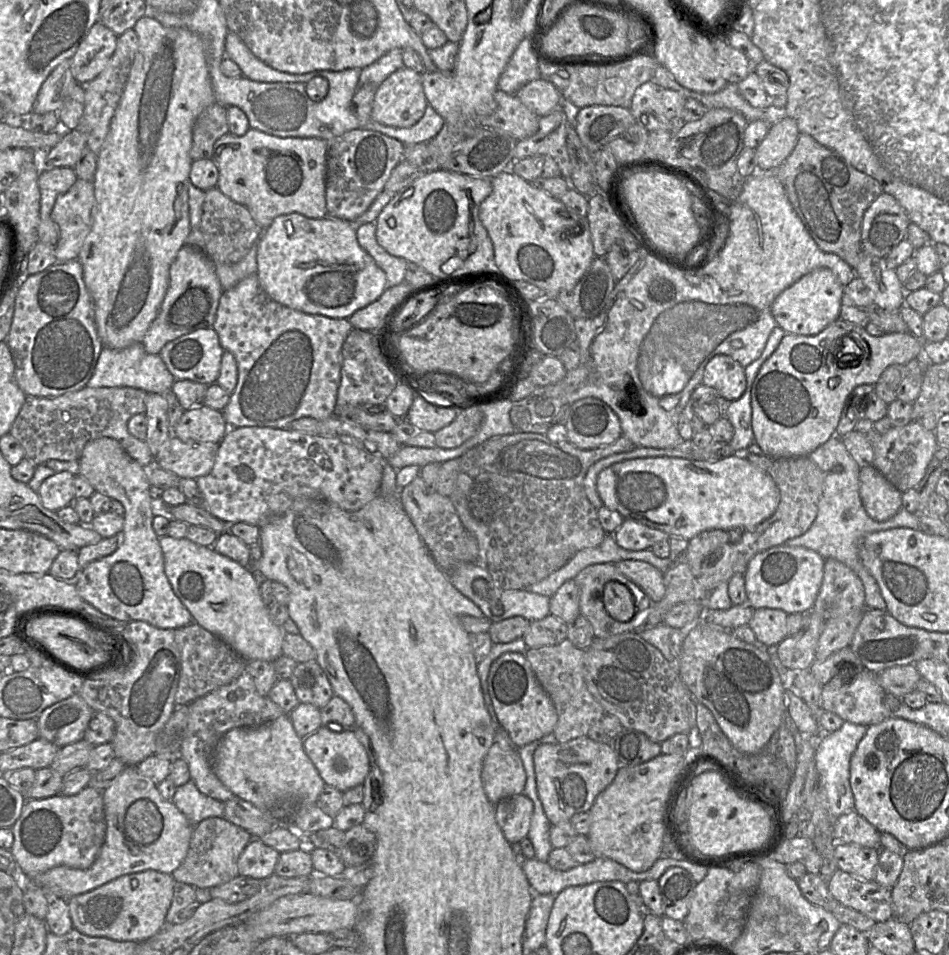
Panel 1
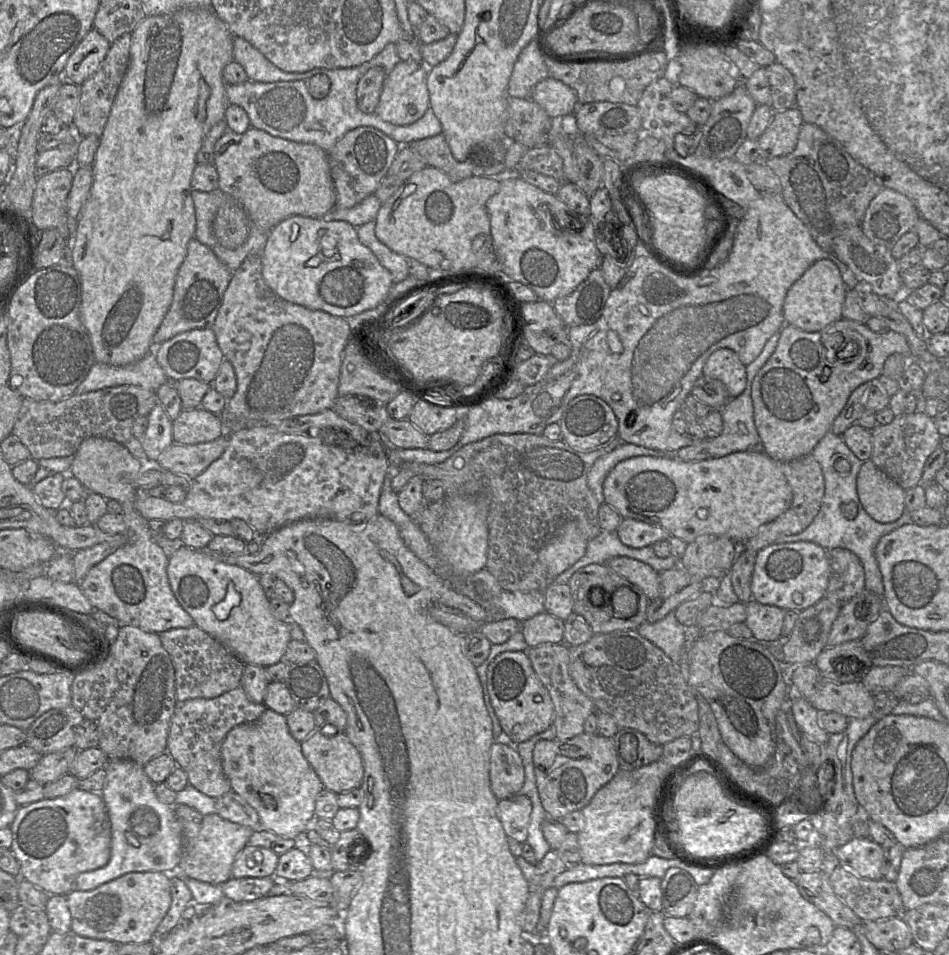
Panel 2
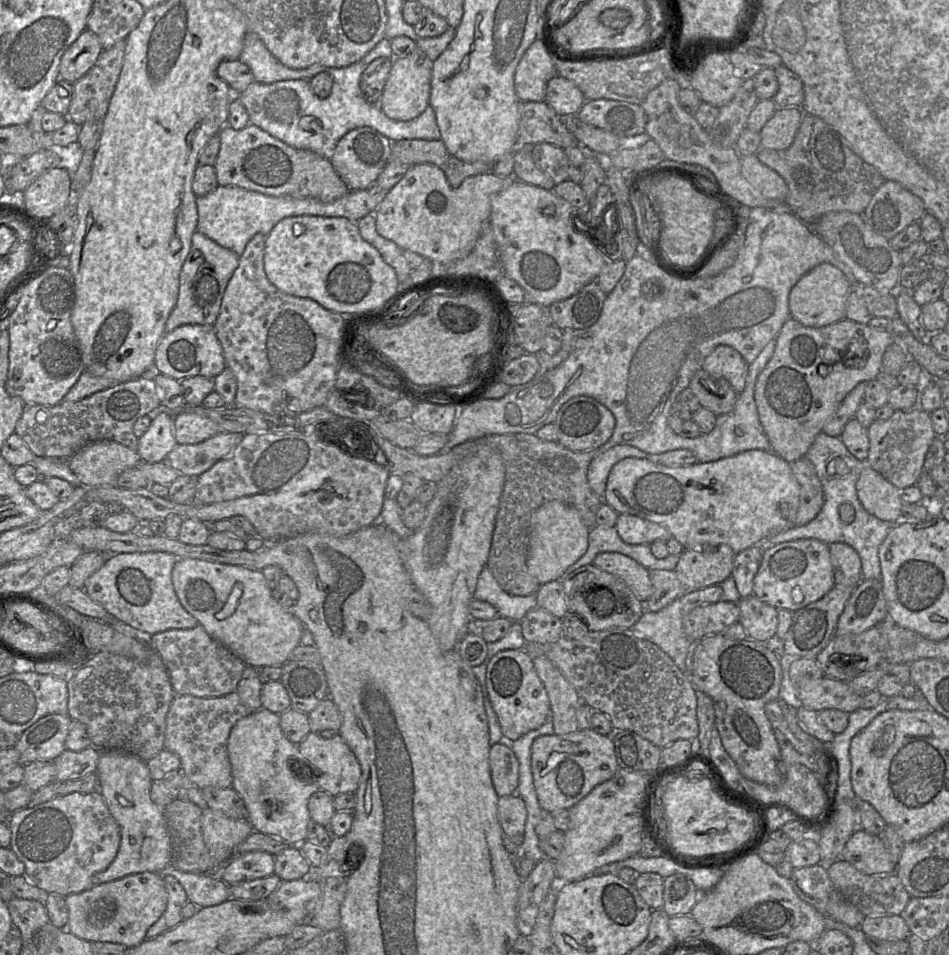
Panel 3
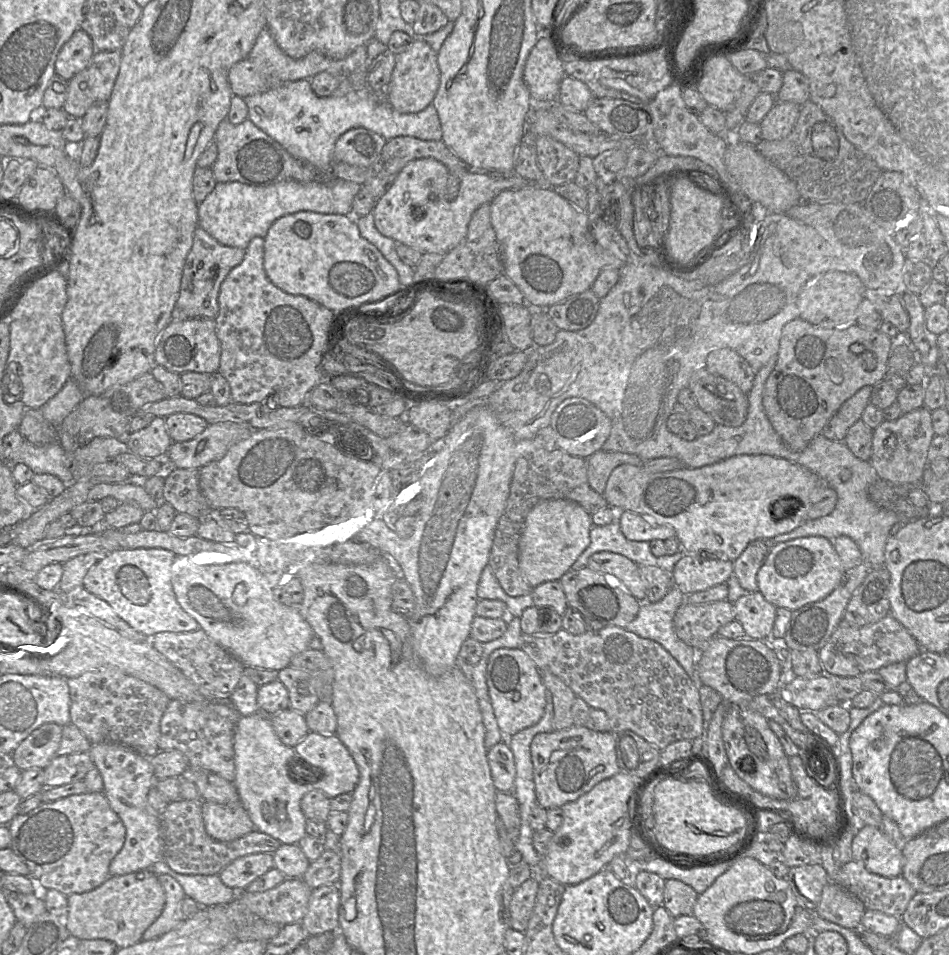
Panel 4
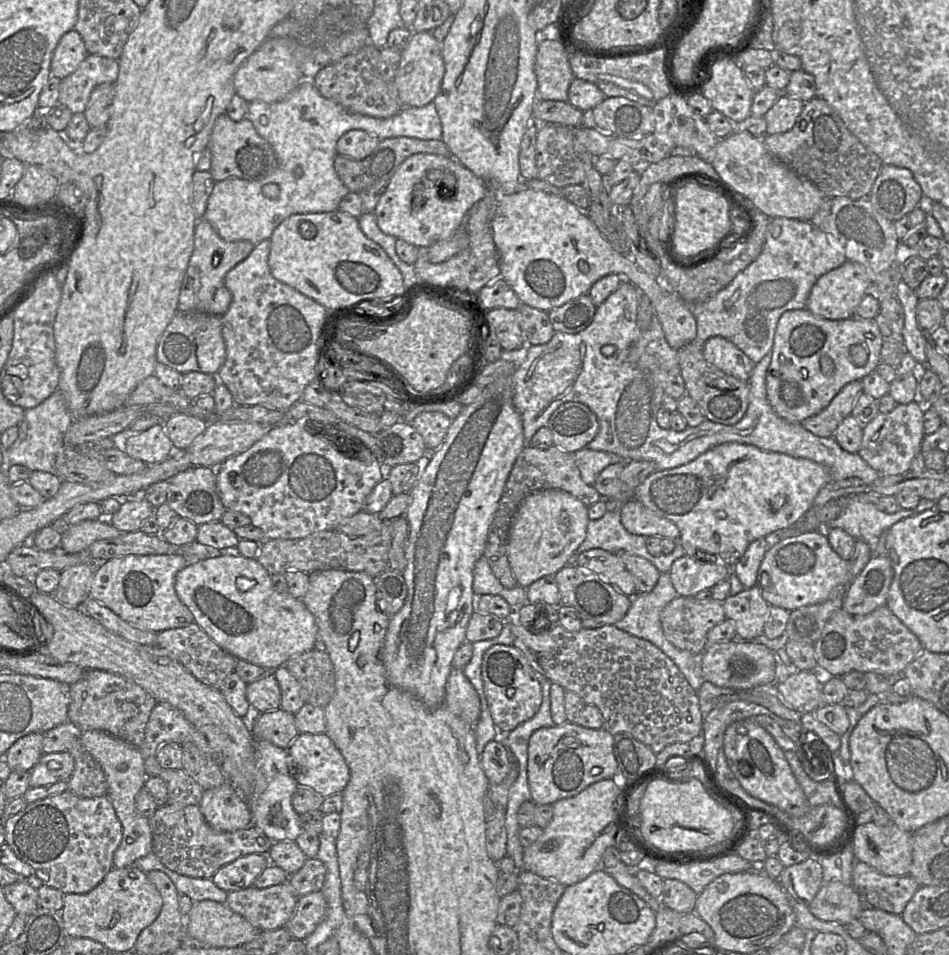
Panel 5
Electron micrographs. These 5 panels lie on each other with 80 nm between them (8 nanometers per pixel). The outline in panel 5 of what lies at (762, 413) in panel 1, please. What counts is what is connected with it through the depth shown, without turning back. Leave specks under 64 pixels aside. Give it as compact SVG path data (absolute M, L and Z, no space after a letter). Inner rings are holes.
M808 309L784 312L777 324L772 347L772 360L766 373L767 399L773 410L789 422L801 423L820 413L848 383L862 380L876 371L880 363L883 336L875 319L852 316L848 319L829 320L814 315ZM866 333L874 335L869 339Z

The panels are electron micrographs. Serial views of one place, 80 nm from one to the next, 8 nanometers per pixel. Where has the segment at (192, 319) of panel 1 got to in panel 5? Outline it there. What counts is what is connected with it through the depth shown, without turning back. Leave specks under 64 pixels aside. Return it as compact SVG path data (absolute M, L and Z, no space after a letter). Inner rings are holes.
M205 218L198 219L194 232L194 249L181 285L177 312L200 312L222 317L232 302L232 294L224 284L225 276L245 260L254 247L249 241L225 241Z

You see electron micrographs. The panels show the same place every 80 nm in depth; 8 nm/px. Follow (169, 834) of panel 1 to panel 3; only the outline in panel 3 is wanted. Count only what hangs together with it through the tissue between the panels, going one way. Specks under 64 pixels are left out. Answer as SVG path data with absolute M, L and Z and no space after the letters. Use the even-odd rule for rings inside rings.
M100 751L96 772L99 778L99 792L120 827L121 842L109 867L92 877L93 886L146 871L161 874L171 865L171 839L164 818L164 809L150 798L153 780L147 763L123 751Z

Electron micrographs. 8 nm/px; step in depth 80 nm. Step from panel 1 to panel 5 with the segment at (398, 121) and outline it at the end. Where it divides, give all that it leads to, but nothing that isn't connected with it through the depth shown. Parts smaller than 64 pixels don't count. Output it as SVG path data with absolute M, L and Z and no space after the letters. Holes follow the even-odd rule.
M412 31L412 37L401 52L399 66L392 80L403 106L419 108L434 100L445 72L441 49L442 43L434 38L431 31Z

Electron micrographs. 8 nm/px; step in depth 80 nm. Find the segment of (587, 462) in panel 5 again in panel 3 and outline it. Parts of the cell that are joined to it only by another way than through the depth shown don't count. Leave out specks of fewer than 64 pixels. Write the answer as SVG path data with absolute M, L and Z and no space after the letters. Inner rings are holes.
M616 445L606 452L595 457L589 464L587 470L587 480L593 492L600 498L603 498L606 489L606 483L612 467L625 458L647 459L647 456L653 456L629 445Z

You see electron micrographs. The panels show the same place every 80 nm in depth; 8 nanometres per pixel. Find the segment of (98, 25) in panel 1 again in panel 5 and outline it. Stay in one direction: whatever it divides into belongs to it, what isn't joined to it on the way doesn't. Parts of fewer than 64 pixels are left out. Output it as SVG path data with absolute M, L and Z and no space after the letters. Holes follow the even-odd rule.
M76 30L65 33L59 40L51 60L51 76L66 78L75 72L88 56L84 41Z

